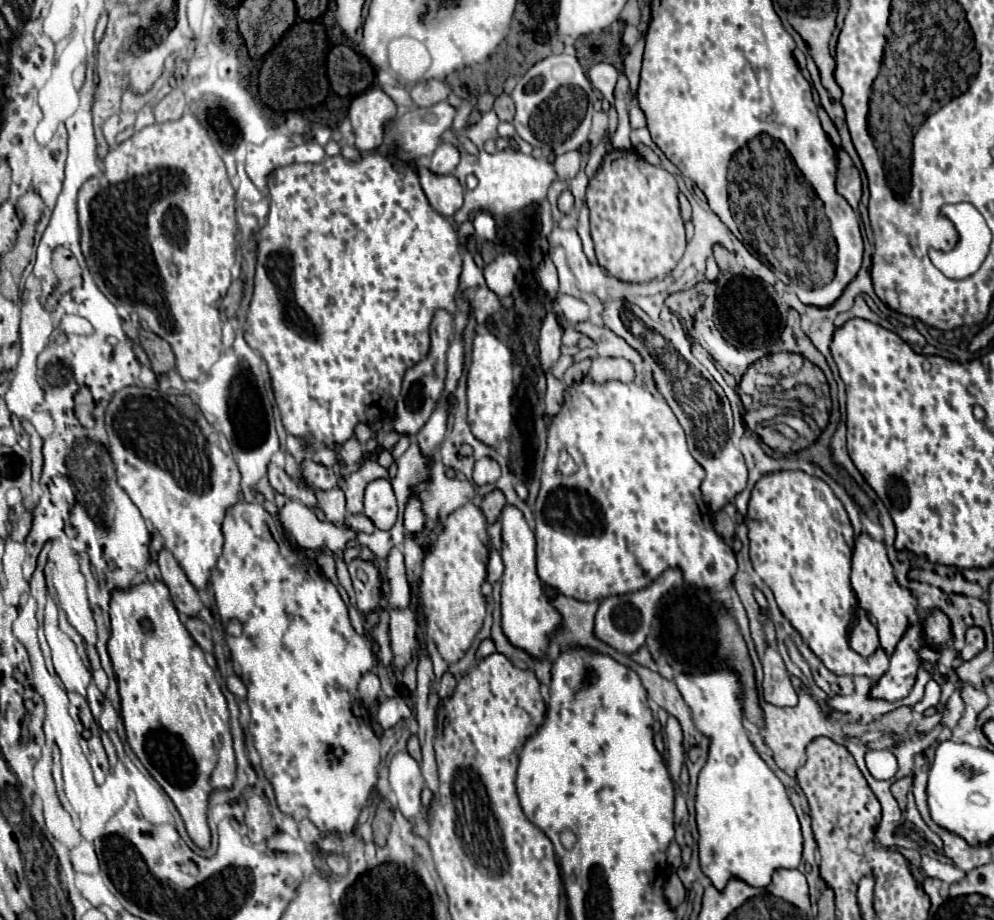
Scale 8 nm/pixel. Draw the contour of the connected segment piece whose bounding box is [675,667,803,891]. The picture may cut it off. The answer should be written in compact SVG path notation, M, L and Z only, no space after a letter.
M729 667L707 673L707 675L679 675L675 679L685 703L693 711L693 721L701 733L705 733L711 739L709 747L709 759L705 767L699 773L699 785L697 785L697 827L699 827L699 859L701 859L701 871L711 879L715 889L723 891L729 879L741 879L751 887L767 887L771 883L771 875L775 869L797 869L801 863L803 853L803 837L799 819L795 815L795 809L785 793L783 783L777 779L777 775L767 767L767 763L757 755L751 741L747 739L743 727L741 727L741 685Z

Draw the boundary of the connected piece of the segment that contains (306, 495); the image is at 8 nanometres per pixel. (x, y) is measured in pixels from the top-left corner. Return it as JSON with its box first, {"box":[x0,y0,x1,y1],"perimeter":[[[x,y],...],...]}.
{"box":[269,463,317,507],"perimeter":[[[273,463],[269,465],[269,483],[271,483],[271,487],[273,487],[277,493],[285,495],[287,499],[301,501],[301,503],[305,503],[307,507],[315,507],[315,505],[317,505],[317,499],[315,499],[315,495],[313,495],[309,489],[305,489],[305,487],[299,485],[299,483],[295,483],[283,469],[275,467]]]}

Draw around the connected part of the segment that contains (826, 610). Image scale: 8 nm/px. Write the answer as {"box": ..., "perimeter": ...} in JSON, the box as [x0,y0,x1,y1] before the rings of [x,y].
{"box":[747,471,883,679],"perimeter":[[[779,471],[765,475],[761,481],[757,481],[751,493],[747,527],[753,569],[773,591],[781,613],[803,635],[811,651],[825,663],[827,669],[835,671],[837,675],[867,675],[871,679],[879,679],[883,675],[883,649],[877,649],[869,657],[861,657],[849,647],[849,629],[857,615],[857,599],[849,585],[855,533],[841,501],[833,495],[831,487],[803,471]]]}

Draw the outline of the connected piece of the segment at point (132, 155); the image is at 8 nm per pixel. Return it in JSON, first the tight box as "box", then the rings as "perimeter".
{"box":[79,113,235,381],"perimeter":[[[185,113],[177,121],[167,123],[153,123],[141,131],[137,131],[133,137],[111,149],[105,157],[105,171],[99,177],[91,177],[83,183],[79,191],[79,225],[81,225],[81,249],[87,261],[87,267],[95,279],[95,285],[99,291],[115,305],[123,305],[129,311],[135,311],[147,327],[169,341],[175,359],[177,359],[177,373],[183,377],[183,381],[195,381],[201,375],[205,375],[211,365],[221,355],[221,317],[219,317],[219,303],[221,303],[221,291],[227,291],[231,285],[231,267],[235,263],[235,191],[229,183],[225,165],[211,137],[209,131],[201,125],[201,121],[193,113]]]}

